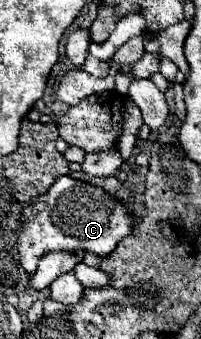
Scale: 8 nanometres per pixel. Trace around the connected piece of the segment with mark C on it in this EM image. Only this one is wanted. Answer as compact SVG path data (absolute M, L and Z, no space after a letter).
M64 175L52 183L46 195L30 201L24 207L20 229L16 231L20 263L32 275L38 259L48 251L92 251L96 255L108 255L112 249L116 249L118 241L128 235L128 231L132 231L132 219L128 209L118 199L96 185Z

